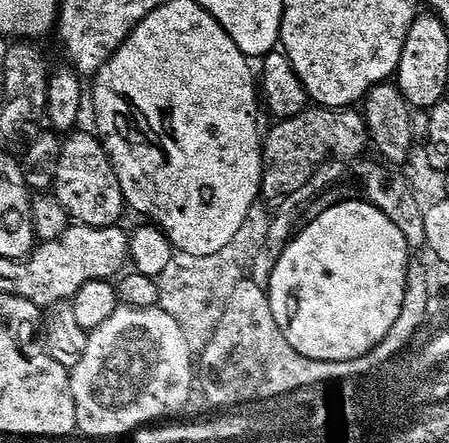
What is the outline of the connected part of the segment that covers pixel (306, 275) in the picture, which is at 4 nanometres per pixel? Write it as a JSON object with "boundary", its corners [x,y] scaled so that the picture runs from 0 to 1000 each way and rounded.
{"boundary":[[[759,447],[708,481],[708,490],[684,497],[635,549],[592,632],[610,725],[675,808],[771,815],[797,806],[860,761],[860,743],[878,734],[878,716],[895,698],[895,670],[909,648],[909,530],[851,472],[808,447],[791,447]]]}

